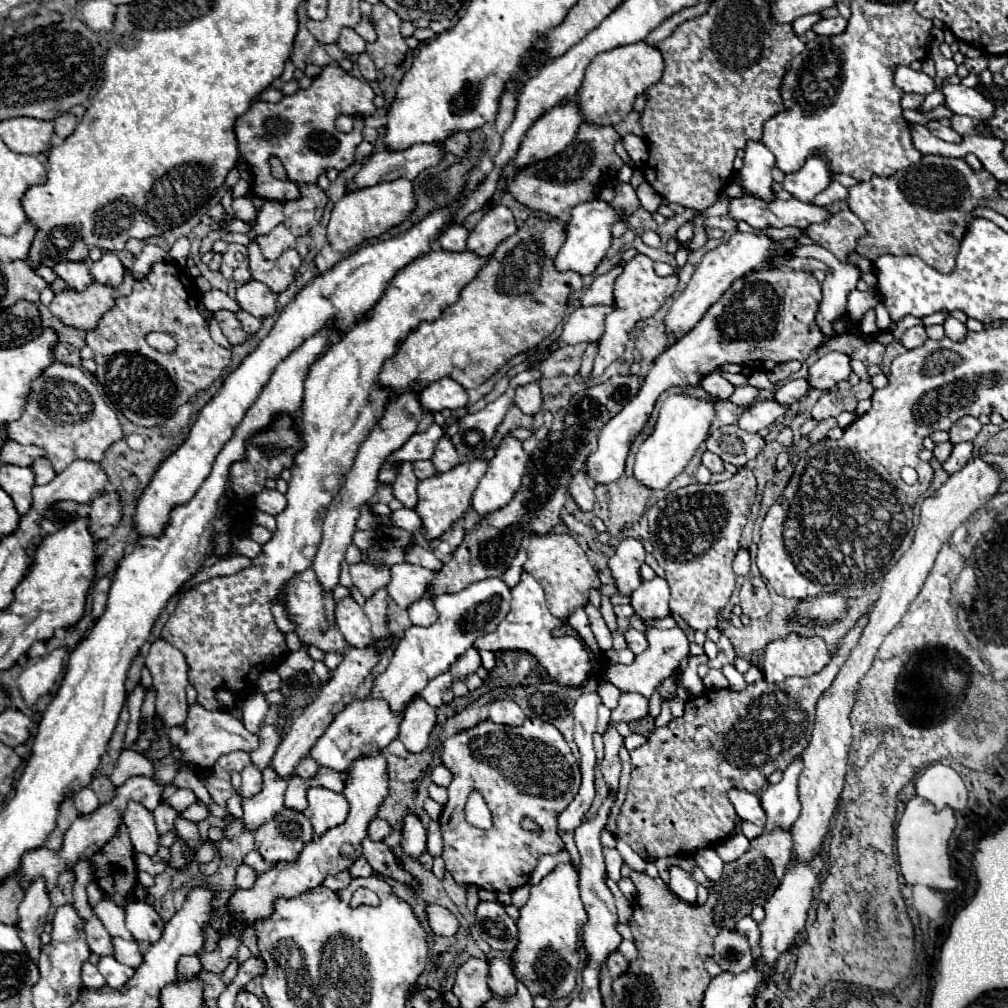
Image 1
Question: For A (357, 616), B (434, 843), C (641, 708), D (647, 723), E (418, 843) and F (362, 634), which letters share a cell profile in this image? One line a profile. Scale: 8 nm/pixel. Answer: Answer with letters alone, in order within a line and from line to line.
A F
B
C
D
E

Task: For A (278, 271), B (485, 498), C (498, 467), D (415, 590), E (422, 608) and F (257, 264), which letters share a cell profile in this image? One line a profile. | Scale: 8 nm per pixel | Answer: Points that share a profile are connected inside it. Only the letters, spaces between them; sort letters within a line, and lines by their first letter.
A F
B C
D
E

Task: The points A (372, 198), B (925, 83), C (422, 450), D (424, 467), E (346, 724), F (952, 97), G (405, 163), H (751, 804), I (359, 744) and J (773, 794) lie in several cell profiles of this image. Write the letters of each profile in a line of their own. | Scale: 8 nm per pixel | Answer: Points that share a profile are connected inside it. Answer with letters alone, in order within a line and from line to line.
A
B
C
D
E I
F
G
H
J

